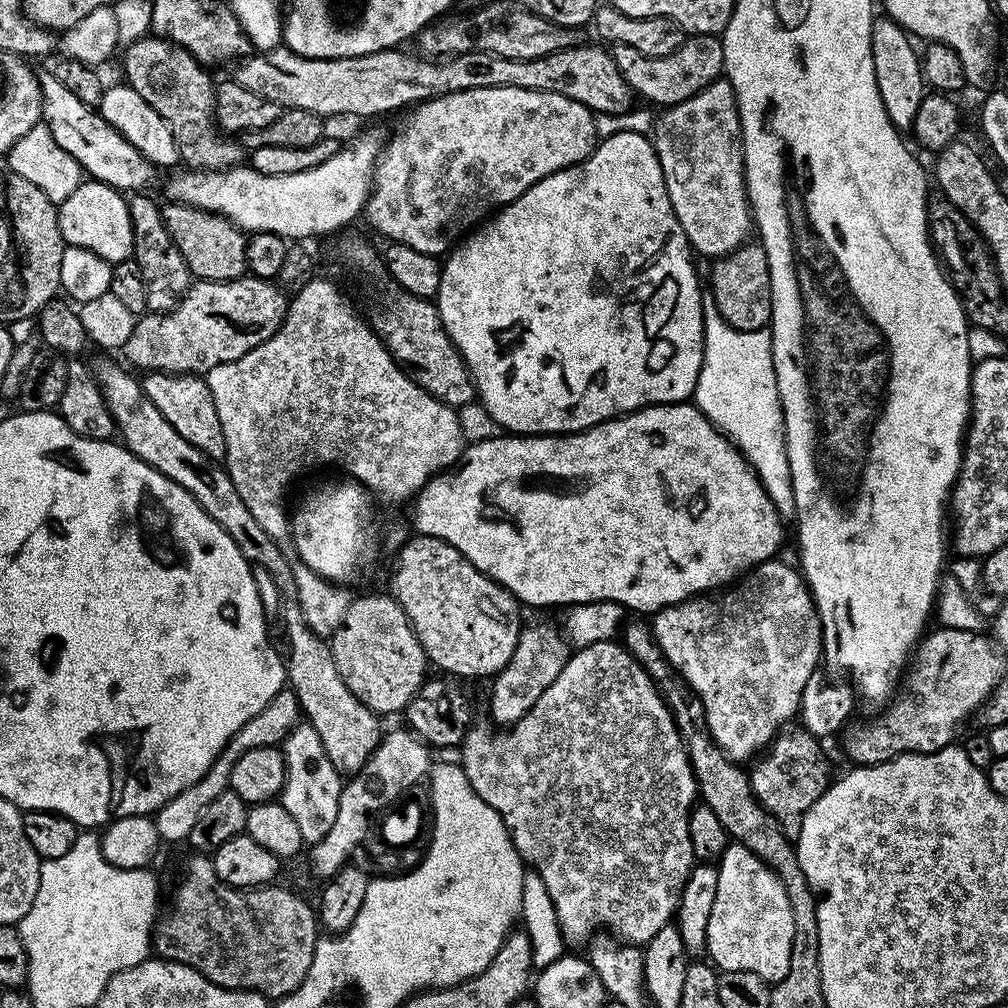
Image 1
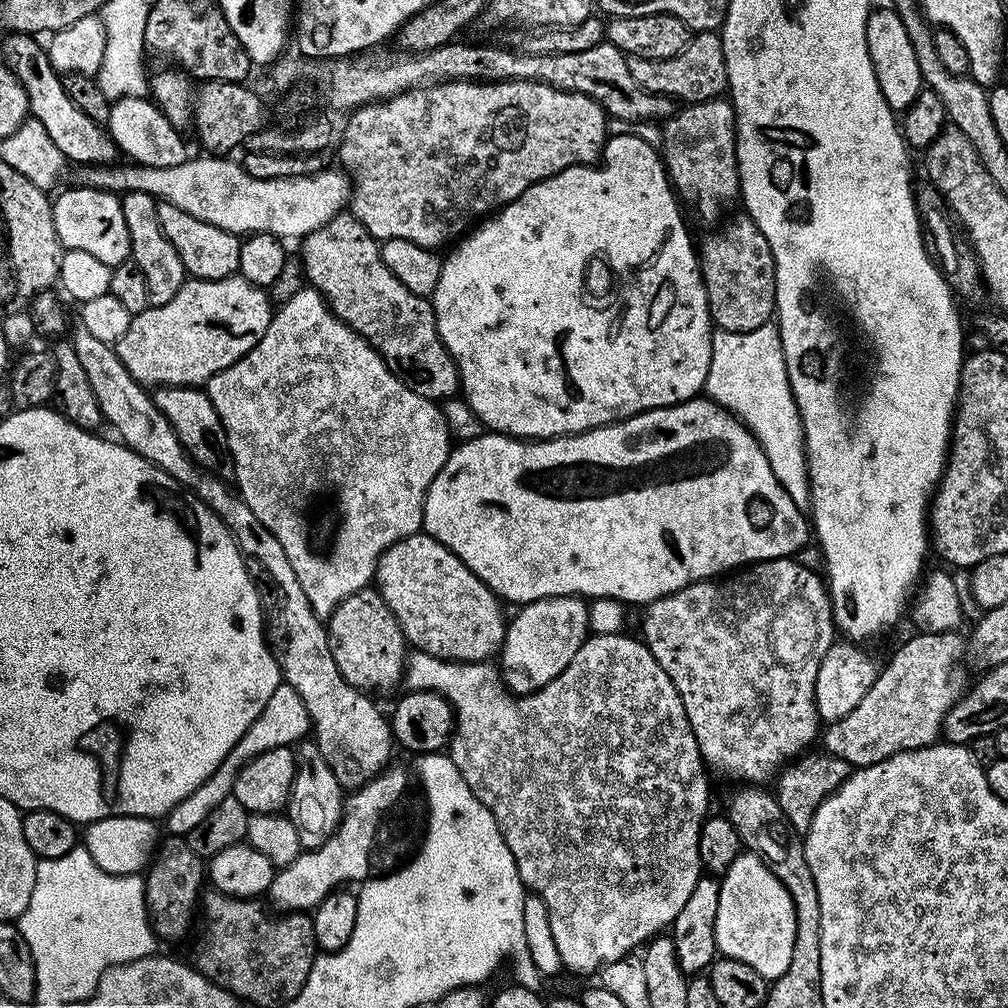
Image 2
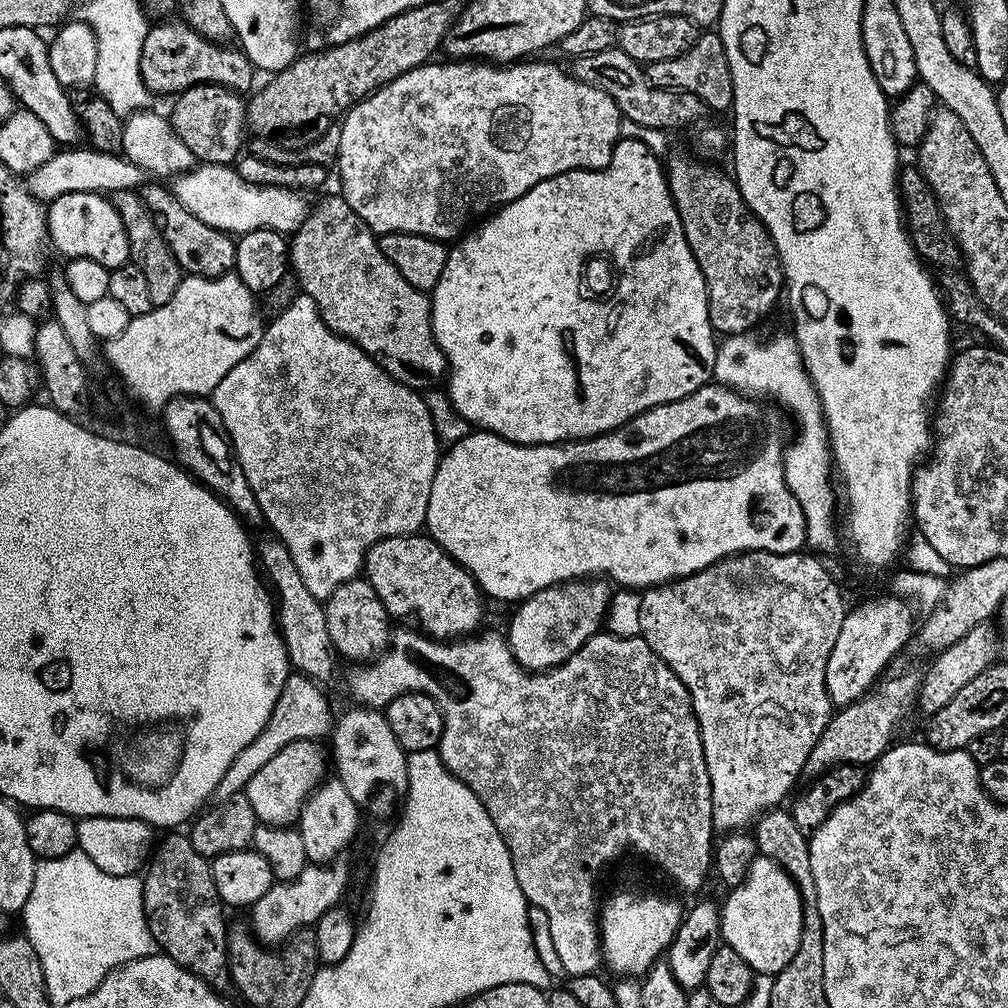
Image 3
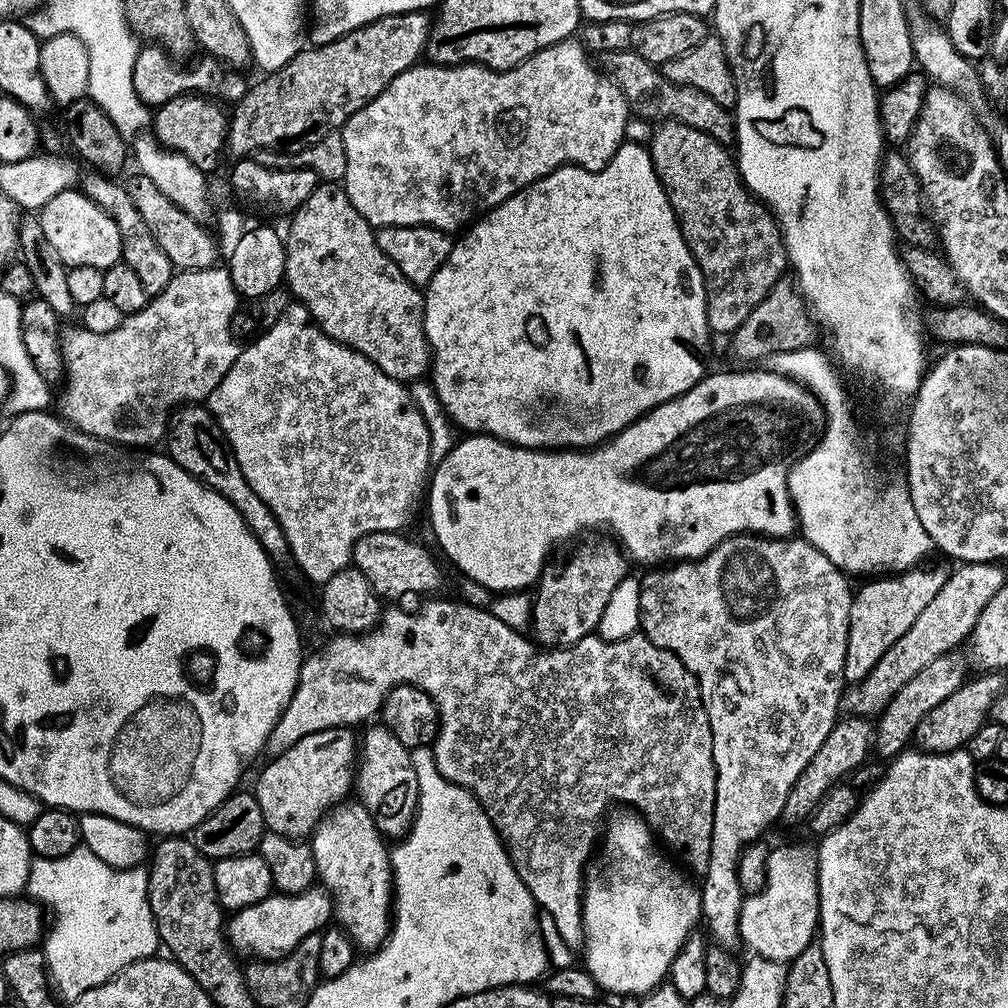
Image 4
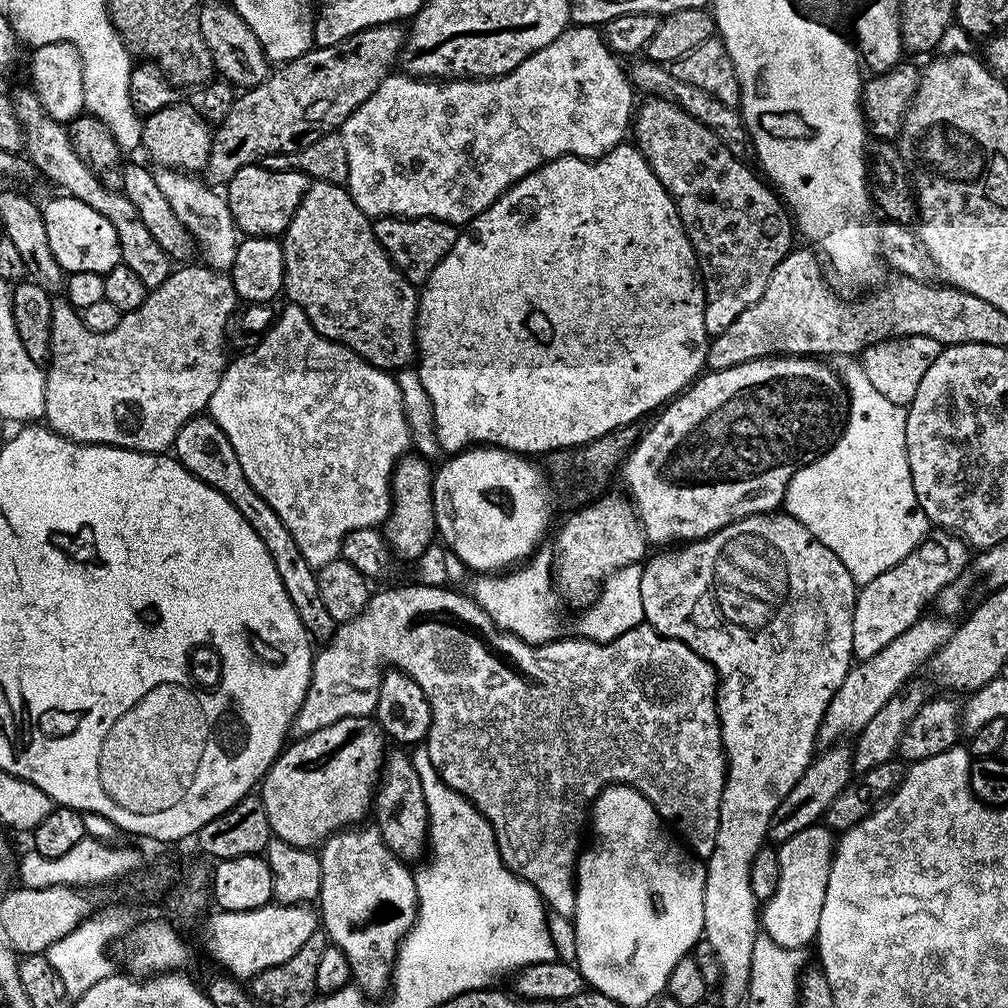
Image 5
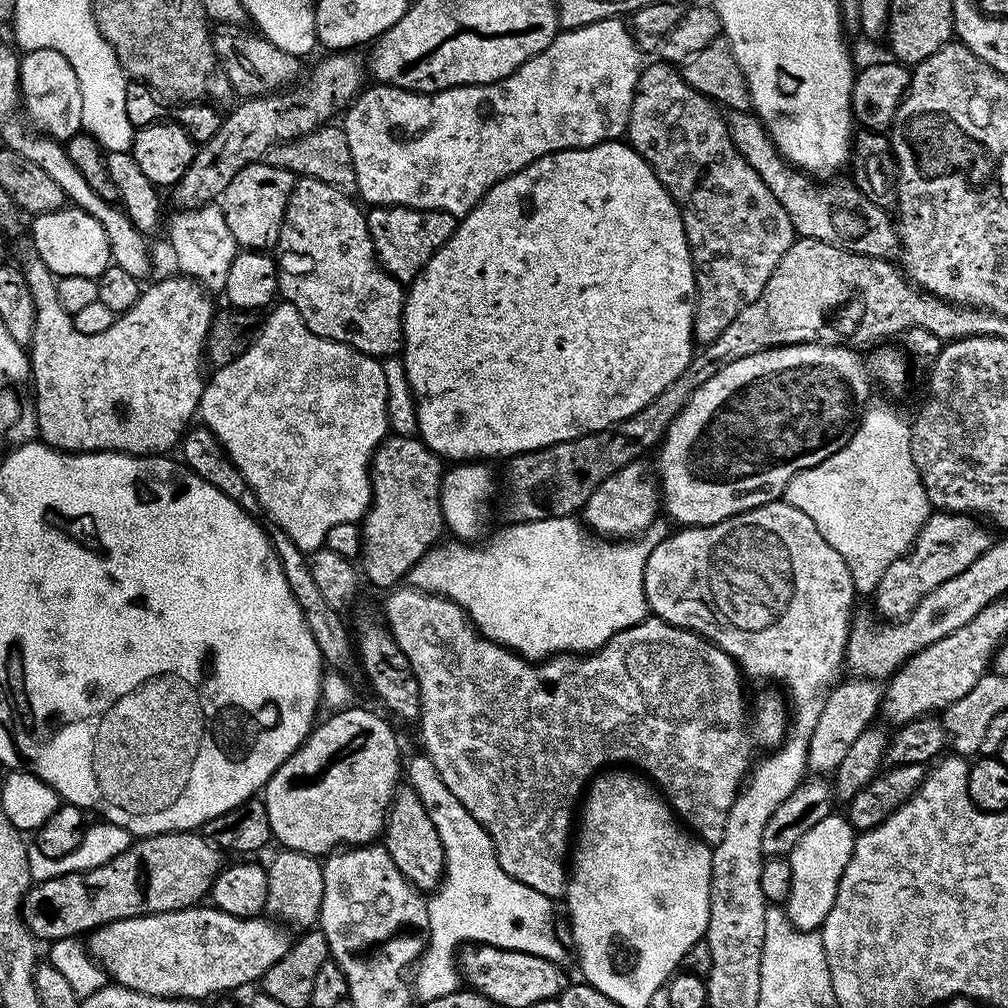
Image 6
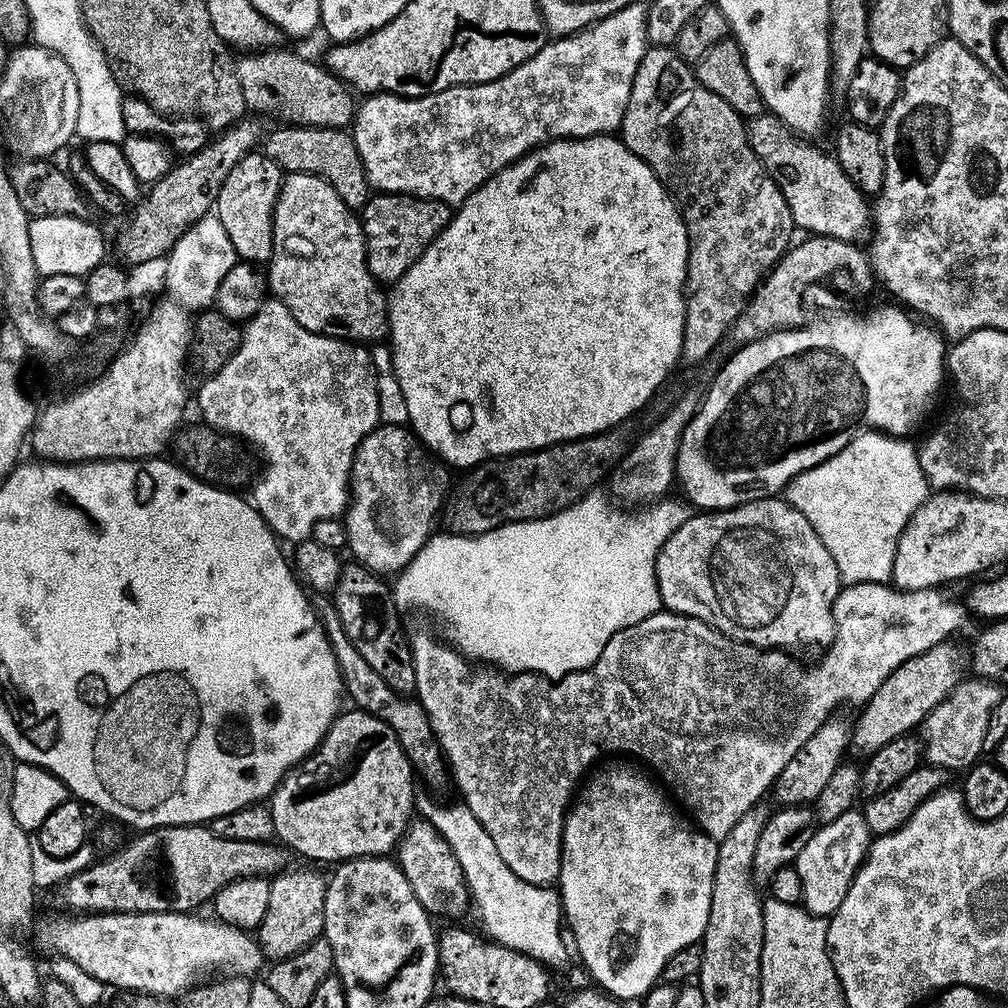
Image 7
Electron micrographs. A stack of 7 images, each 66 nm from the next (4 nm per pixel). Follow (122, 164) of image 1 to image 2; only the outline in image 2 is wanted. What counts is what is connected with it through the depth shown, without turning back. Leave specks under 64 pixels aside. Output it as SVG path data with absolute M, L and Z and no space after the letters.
M12 34L4 44L3 63L20 79L28 95L28 110L31 119L46 126L46 134L54 141L54 146L62 150L65 161L72 160L79 166L108 166L117 159L115 141L101 125L96 124L66 94L61 73L54 70L45 45L39 44L32 34Z

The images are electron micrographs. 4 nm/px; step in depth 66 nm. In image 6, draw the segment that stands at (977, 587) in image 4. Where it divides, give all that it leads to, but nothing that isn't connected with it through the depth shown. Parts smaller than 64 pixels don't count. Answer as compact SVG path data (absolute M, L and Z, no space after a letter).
M853 677L848 681L837 683L829 691L822 706L822 714L818 714L818 722L814 725L814 734L810 734L810 746L808 747L808 765L807 771L812 774L832 774L850 746L857 741L858 736L865 729L871 727L875 721L874 716L878 716L883 705L885 685L875 677Z

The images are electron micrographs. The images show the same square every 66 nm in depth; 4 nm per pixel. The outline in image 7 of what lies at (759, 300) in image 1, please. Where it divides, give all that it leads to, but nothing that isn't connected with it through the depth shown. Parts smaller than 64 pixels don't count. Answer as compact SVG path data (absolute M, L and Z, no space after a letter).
M649 47L648 51L645 52L642 62L634 74L634 82L630 86L630 102L626 102L626 114L620 123L618 136L634 155L642 158L642 162L646 162L646 166L650 166L650 170L654 170L654 174L668 189L669 196L676 201L680 215L684 218L686 234L688 235L688 286L686 289L688 305L686 306L686 322L682 330L680 359L685 365L687 363L700 364L723 340L726 340L726 337L731 333L734 322L744 313L744 307L748 305L748 301L752 299L756 289L760 287L762 278L776 267L781 256L788 251L793 243L794 225L790 206L786 206L786 198L782 198L782 190L778 190L774 178L770 178L770 174L764 169L762 162L754 154L754 150L750 150L745 117L736 113L734 106L722 102L722 98L718 98L718 94L714 94L714 90L706 90L706 86L702 86L702 82L698 82L689 61L683 60L676 52L675 47Z

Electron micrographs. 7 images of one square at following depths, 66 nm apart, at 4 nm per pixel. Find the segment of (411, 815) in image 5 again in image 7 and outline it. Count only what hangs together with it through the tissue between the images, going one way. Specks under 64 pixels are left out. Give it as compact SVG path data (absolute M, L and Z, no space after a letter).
M416 818L409 823L404 837L394 849L394 859L400 865L406 882L410 882L418 902L422 902L428 913L437 917L460 916L470 908L470 889L464 879L462 866L446 838L442 838L442 834L430 821Z

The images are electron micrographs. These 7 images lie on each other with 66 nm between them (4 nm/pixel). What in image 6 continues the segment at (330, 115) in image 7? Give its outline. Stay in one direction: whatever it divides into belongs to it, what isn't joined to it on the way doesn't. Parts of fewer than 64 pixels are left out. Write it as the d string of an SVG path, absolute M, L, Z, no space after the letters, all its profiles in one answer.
M220 26L212 34L212 45L220 59L222 70L226 70L226 78L230 78L233 93L240 98L251 98L270 96L287 89L301 75L301 57L286 54L286 50L278 50L278 46L255 31L252 33L243 32L244 30L240 26Z

